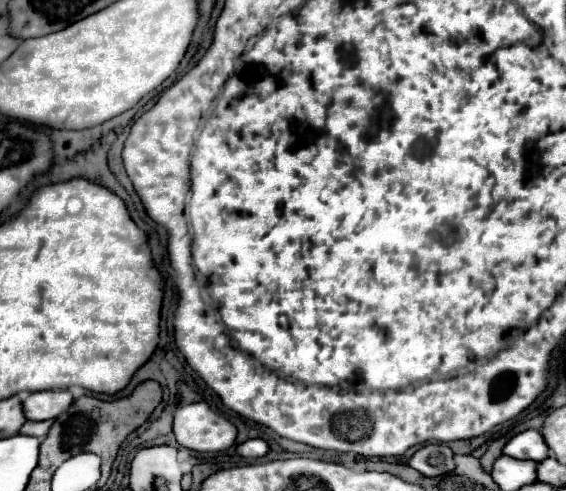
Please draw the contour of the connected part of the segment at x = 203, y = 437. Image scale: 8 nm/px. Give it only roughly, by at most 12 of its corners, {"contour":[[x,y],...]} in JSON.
{"contour":[[206,402],[176,410],[178,444],[222,452],[238,430]]}

